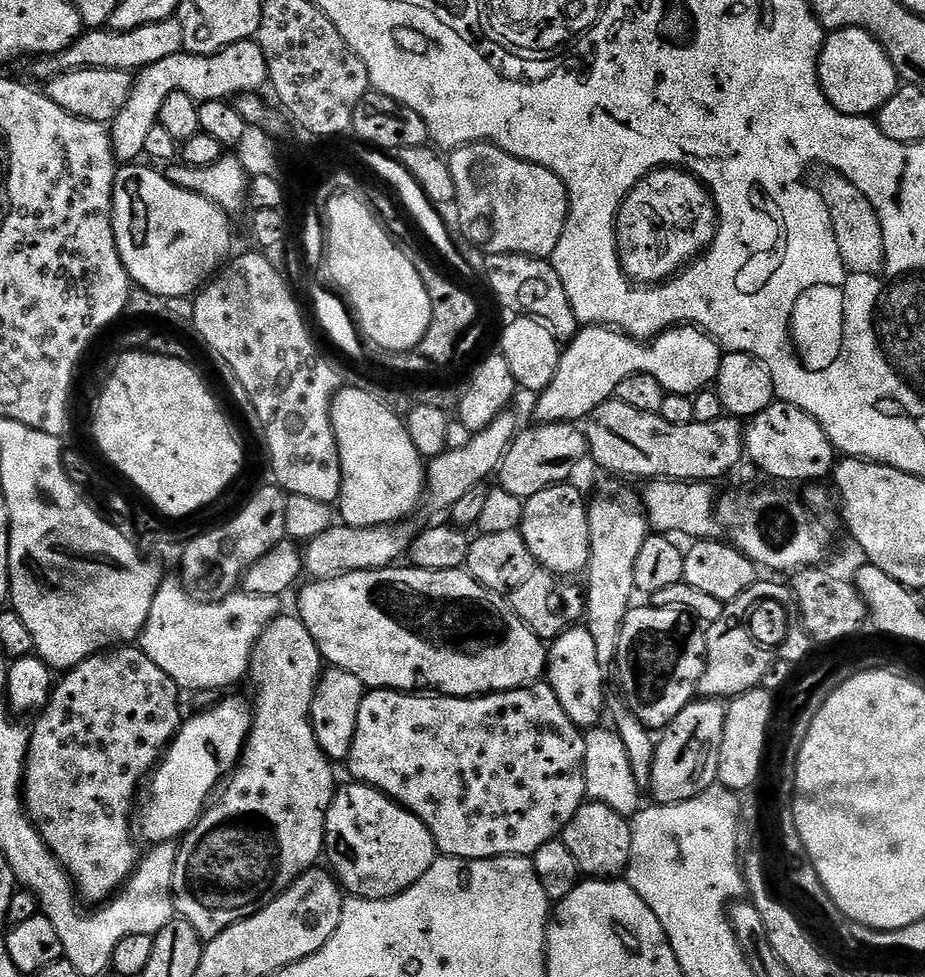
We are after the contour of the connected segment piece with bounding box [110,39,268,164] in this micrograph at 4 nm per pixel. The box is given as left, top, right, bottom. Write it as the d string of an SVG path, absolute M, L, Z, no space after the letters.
M255 39L234 42L213 56L199 56L182 51L170 58L162 58L162 62L154 62L154 66L141 68L133 81L126 106L118 112L110 125L112 148L116 157L125 164L137 161L143 155L146 134L154 130L160 118L162 102L170 98L170 94L185 92L197 102L231 101L237 96L259 93L260 87L267 84L266 54L262 54L262 46Z

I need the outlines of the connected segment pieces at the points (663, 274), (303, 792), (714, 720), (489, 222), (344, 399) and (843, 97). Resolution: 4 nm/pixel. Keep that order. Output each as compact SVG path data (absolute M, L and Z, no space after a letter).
M658 168L630 190L616 219L616 249L629 281L655 286L692 263L712 245L718 217L703 182L678 168Z
M281 614L271 620L266 630L258 638L258 642L252 651L252 666L250 669L250 681L256 687L256 700L254 699L254 711L252 713L252 729L248 735L248 741L244 744L244 751L240 753L240 762L231 773L230 779L223 785L222 791L209 803L187 836L179 841L176 853L176 865L174 866L174 878L172 879L172 903L174 912L179 919L190 922L194 930L198 930L200 939L207 942L213 940L222 930L258 914L274 898L278 898L296 881L302 873L308 871L317 863L316 860L325 855L324 851L324 827L326 826L326 814L330 810L330 802L336 796L338 781L333 761L322 751L318 744L318 738L314 738L314 726L312 725L312 699L316 693L316 683L322 675L322 657L314 638L310 638L310 630L301 622L299 615Z
M697 698L659 733L650 785L652 800L657 805L682 803L697 798L717 783L718 758L722 758L722 733L726 731L727 713L727 707L719 699Z
M486 143L453 148L447 162L450 174L454 174L454 211L460 219L460 232L474 247L481 248L481 253L490 256L518 254L551 258L568 221L568 191L553 172L537 164L514 158L506 154L506 150Z
M344 386L332 400L332 425L342 466L339 519L355 528L377 528L383 524L407 521L408 515L422 504L426 492L426 460L418 454L418 450L414 450L407 423L398 413L383 405L375 391Z
M837 28L825 35L824 45L820 47L818 78L828 101L847 116L871 117L879 112L880 107L896 93L898 87L898 77L886 50L882 50L878 41L861 28Z

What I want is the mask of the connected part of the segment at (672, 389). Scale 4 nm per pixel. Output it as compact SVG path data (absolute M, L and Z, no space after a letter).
M584 326L576 333L573 340L567 341L560 353L558 374L554 374L554 382L550 382L547 390L539 393L536 400L536 420L541 424L566 424L580 422L592 415L592 411L615 397L618 385L634 374L650 374L662 382L665 392L673 396L692 396L705 391L715 381L722 349L706 332L695 326L677 326L663 332L647 342L625 336L615 328L603 326Z

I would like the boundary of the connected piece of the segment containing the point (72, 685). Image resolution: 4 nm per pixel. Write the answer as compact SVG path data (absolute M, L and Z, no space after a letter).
M120 646L115 650L100 652L96 656L86 658L76 668L63 673L64 681L57 683L52 689L52 696L48 699L48 705L39 713L40 721L36 725L31 725L30 737L28 740L28 761L24 763L24 786L22 795L24 807L28 817L32 820L33 826L38 830L38 834L46 842L46 846L51 850L56 861L63 866L68 875L72 877L75 891L79 893L85 901L89 900L89 905L99 906L112 899L117 892L123 889L124 885L132 879L137 864L142 859L142 851L136 845L137 837L134 835L134 805L137 803L136 791L149 779L150 773L160 762L160 757L172 743L176 733L179 732L182 723L180 716L180 696L181 689L177 688L175 682L168 677L166 670L161 670L159 666L154 666L150 658L141 652L136 646Z

